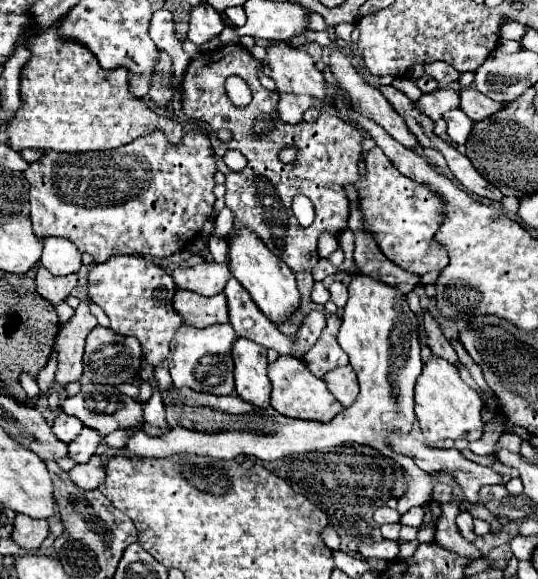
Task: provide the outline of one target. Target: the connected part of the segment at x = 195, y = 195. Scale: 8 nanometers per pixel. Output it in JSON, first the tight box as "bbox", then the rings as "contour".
{"bbox":[24,129,216,263],"contour":[[[190,129],[180,143],[168,143],[164,131],[154,131],[112,151],[44,151],[38,161],[30,163],[24,177],[30,183],[30,219],[36,237],[66,237],[80,253],[90,253],[98,263],[124,253],[166,257],[186,249],[192,239],[200,237],[202,225],[212,213],[216,201],[212,193],[214,173],[216,161],[210,151],[210,137],[200,129]]]}

